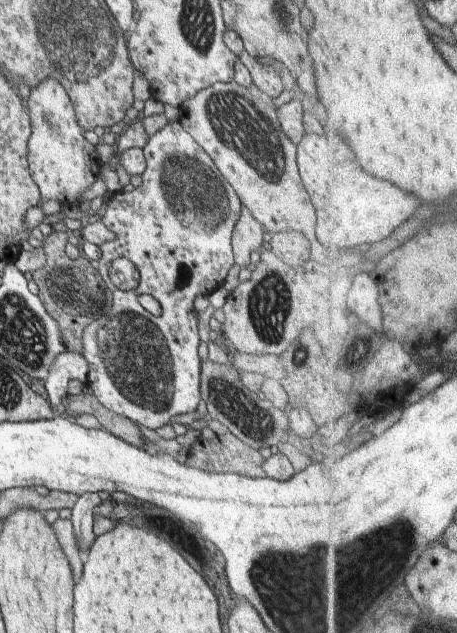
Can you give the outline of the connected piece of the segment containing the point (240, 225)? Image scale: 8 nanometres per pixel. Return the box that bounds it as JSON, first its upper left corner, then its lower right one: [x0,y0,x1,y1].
[231,207,264,267]

